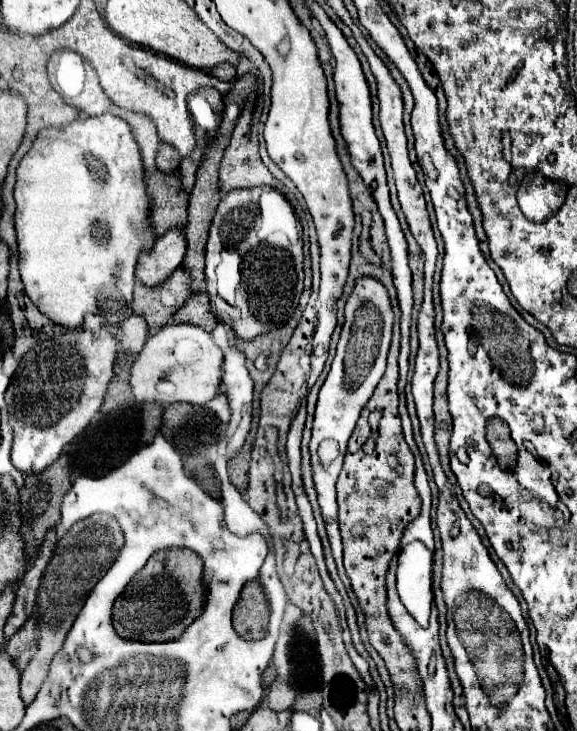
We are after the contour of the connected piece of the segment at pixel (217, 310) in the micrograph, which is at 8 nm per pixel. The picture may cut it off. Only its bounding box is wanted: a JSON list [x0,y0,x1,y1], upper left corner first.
[206,188,304,340]

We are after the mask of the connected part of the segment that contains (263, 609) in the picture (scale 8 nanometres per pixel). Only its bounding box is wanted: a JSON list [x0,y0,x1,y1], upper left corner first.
[232,580,268,640]

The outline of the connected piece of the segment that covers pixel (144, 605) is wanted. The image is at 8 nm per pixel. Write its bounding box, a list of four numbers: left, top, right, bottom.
[114,548,204,642]

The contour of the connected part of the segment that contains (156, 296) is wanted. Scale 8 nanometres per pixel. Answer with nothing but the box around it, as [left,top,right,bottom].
[132,282,176,330]

